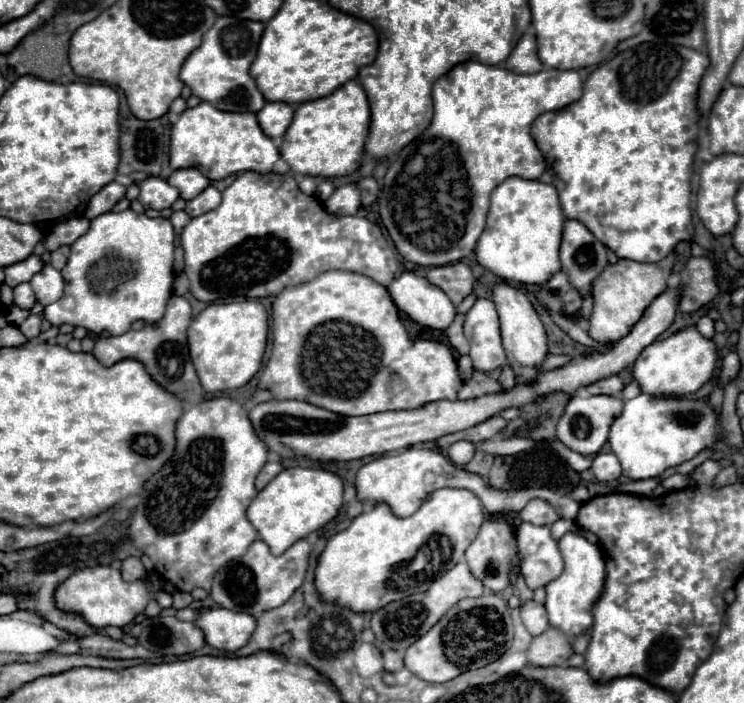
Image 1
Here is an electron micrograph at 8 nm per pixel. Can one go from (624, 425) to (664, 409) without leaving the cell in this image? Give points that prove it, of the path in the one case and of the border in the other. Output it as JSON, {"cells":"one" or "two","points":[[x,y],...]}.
{"cells":"one","points":[[631,415]]}

